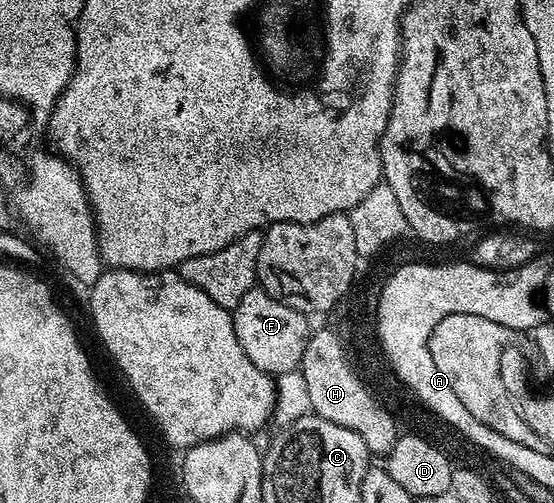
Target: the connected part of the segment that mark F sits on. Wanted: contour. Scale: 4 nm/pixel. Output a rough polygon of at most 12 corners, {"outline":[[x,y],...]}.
{"outline":[[258,286],[231,317],[249,362],[275,378],[300,367],[304,313]]}

